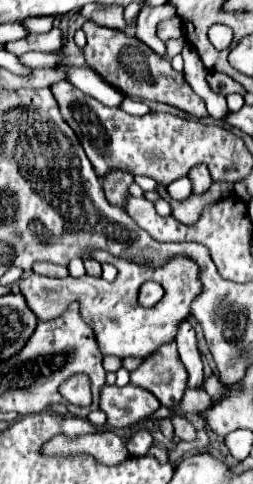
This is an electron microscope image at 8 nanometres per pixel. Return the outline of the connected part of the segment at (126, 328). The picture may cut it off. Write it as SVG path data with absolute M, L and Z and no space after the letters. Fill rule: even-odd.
M88 250L82 258L98 260L100 264L112 263L118 268L118 278L114 282L106 282L94 276L80 276L80 278L48 278L30 274L28 278L20 280L20 290L30 306L30 310L38 316L38 320L54 320L72 304L80 304L80 312L84 320L94 328L100 352L128 358L128 356L148 356L156 352L162 344L174 342L178 326L190 316L190 304L196 296L202 294L202 282L198 276L198 264L188 256L174 256L164 266L146 266L116 258L104 250ZM148 280L158 282L164 288L164 296L152 308L144 308L138 304L140 286Z

